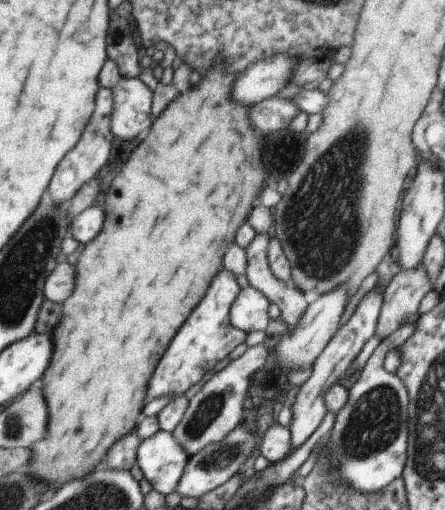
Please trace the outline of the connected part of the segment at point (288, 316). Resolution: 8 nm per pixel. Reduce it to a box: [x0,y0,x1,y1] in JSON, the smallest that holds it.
[243,234,308,329]

